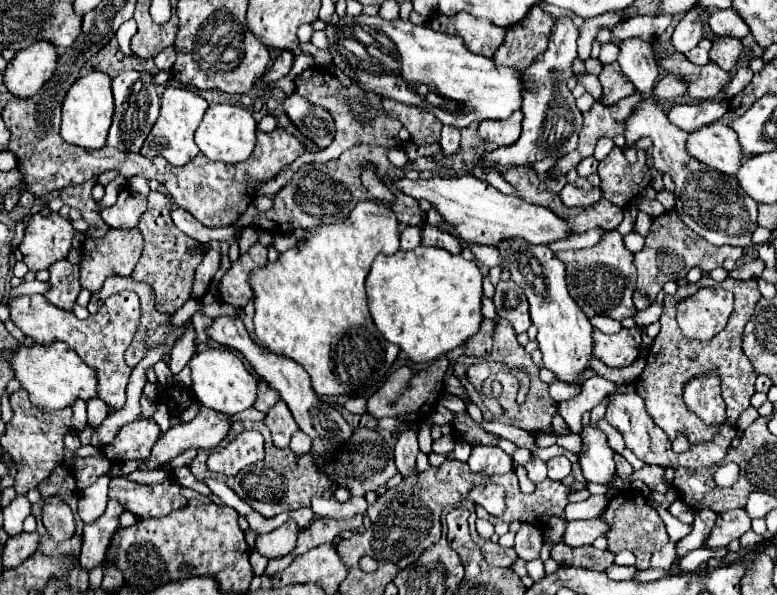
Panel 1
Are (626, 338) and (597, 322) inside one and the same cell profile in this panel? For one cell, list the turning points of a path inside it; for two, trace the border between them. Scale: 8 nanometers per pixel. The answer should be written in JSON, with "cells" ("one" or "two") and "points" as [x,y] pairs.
{"cells":"two","points":[[594,328],[598,329],[599,331],[602,331],[603,333],[608,334],[618,333],[619,331],[621,331],[622,328]]}

